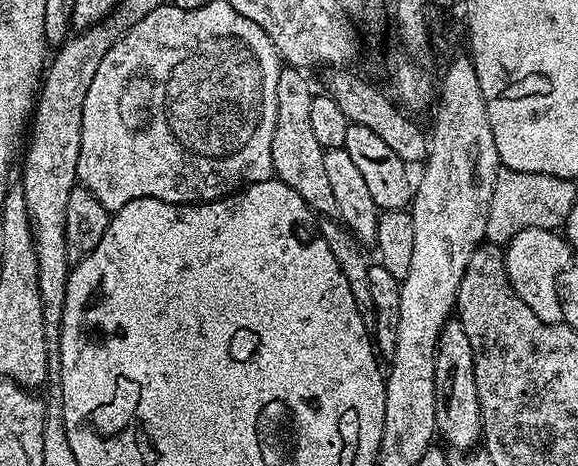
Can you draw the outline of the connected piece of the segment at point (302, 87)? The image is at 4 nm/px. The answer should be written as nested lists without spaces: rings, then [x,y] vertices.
[[[283,67],[280,82],[276,82],[276,134],[272,134],[272,166],[274,176],[283,180],[300,198],[304,198],[311,213],[337,217],[336,194],[328,183],[324,170],[324,149],[312,134],[312,98],[315,93],[297,68]]]

